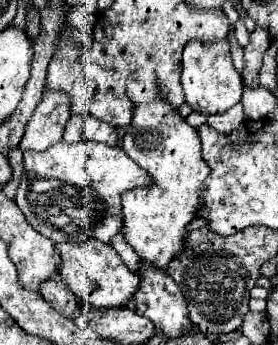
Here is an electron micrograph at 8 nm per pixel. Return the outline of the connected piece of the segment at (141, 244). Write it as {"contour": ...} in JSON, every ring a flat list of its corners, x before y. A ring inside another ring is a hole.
{"contour":[[139,69,127,77,127,97,133,101,135,109,121,147,151,175,153,185,129,189,121,195,123,233,143,261,165,269,175,253,181,251,187,233,185,227,195,219,201,207,201,185,209,175,209,165,201,157,197,129,157,93,157,77,151,71]]}

